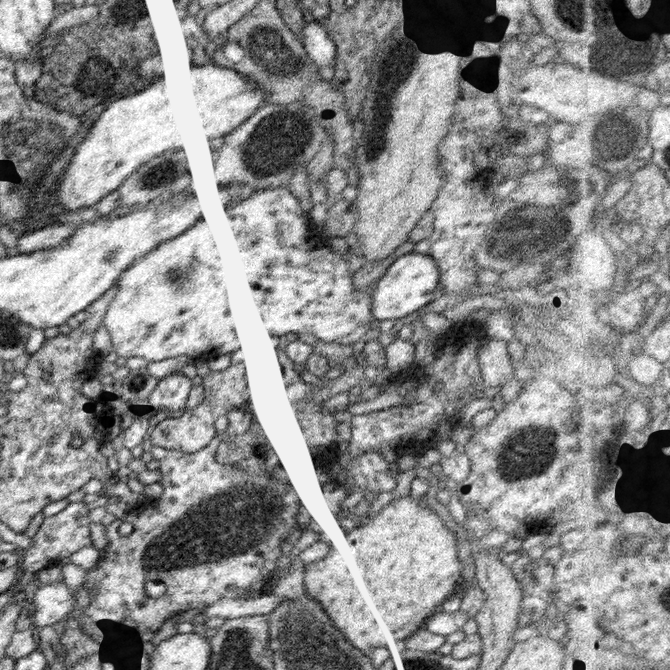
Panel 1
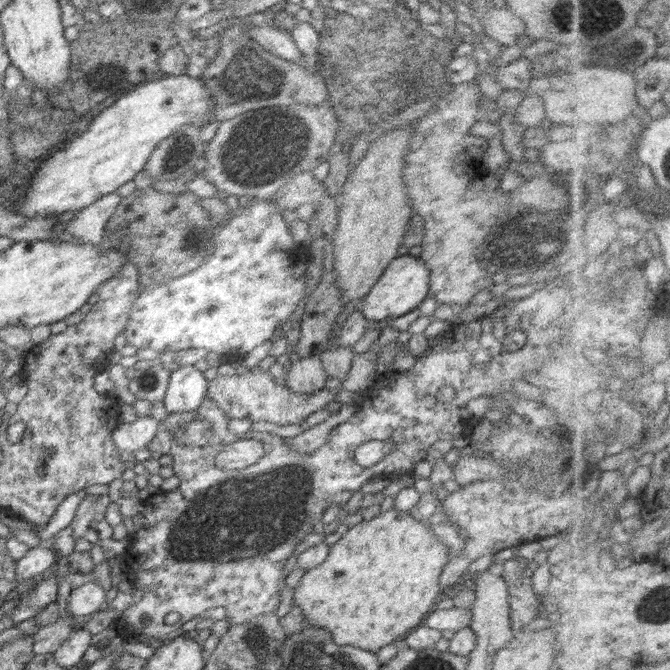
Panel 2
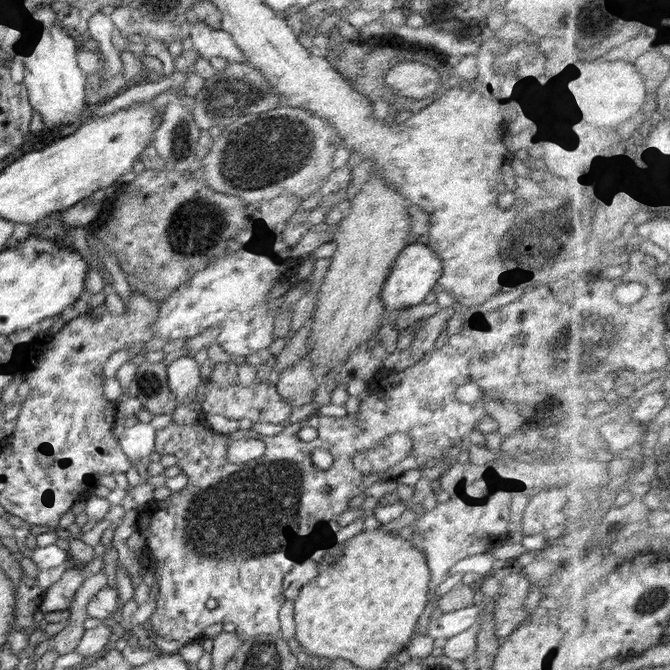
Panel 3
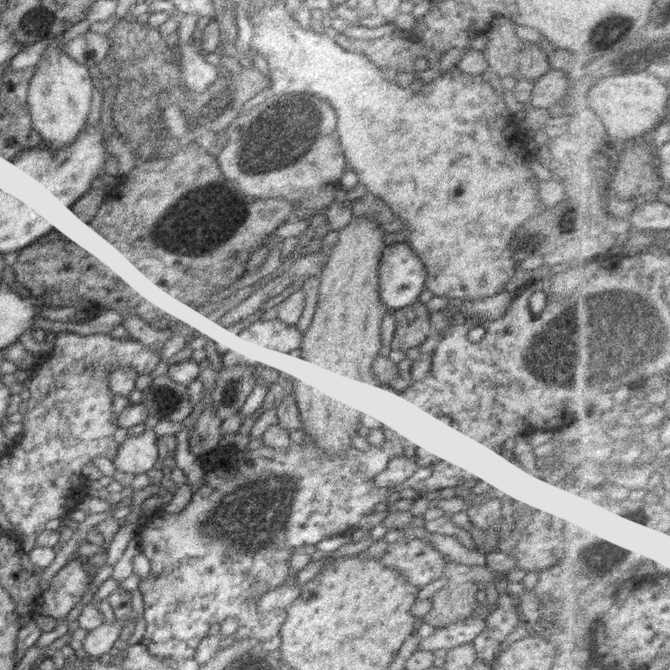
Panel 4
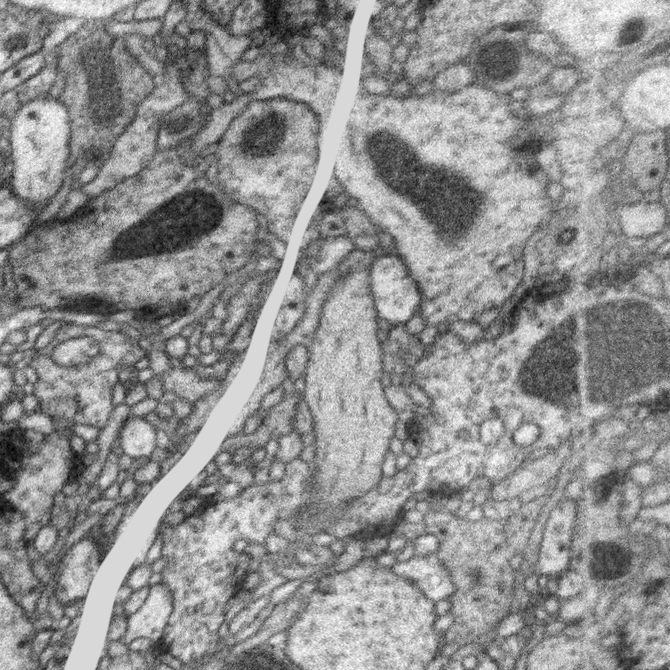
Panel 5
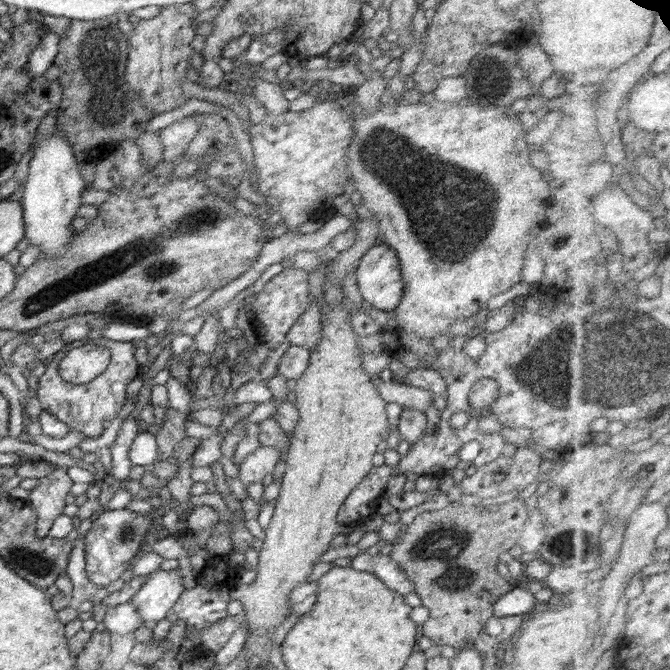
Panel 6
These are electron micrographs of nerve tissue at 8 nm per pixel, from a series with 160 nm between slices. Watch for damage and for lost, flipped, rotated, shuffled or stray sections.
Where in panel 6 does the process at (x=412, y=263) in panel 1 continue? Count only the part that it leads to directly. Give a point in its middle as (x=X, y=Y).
(x=379, y=275)

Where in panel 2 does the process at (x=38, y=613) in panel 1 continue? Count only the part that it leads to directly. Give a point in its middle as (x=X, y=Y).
(x=87, y=600)

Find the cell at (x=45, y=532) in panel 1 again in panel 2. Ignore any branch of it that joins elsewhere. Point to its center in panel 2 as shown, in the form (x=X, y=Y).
(x=89, y=524)

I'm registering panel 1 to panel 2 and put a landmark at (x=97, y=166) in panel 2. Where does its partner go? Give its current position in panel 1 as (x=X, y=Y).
(x=82, y=176)

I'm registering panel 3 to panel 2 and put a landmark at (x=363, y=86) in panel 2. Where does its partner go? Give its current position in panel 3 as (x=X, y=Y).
(x=364, y=91)

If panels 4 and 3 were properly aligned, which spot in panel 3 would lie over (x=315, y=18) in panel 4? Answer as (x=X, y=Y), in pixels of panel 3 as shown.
(x=302, y=42)

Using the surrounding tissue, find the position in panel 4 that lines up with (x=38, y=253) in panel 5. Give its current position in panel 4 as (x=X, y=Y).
(x=47, y=261)

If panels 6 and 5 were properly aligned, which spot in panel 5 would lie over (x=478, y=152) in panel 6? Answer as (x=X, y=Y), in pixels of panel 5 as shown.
(x=482, y=149)

